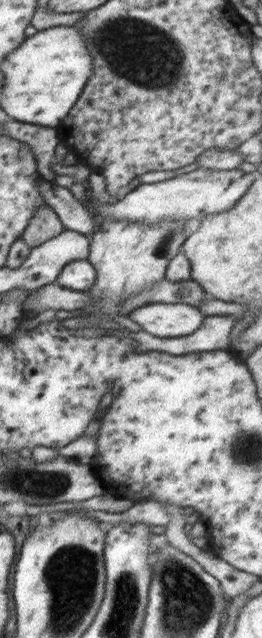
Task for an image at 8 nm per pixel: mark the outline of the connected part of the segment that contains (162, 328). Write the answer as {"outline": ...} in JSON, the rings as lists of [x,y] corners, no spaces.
{"outline":[[[148,304],[132,310],[128,316],[137,322],[142,330],[154,335],[160,336],[160,338],[178,338],[182,336],[188,336],[195,330],[200,328],[202,322],[206,316],[202,314],[199,308],[189,306],[188,304]]]}

